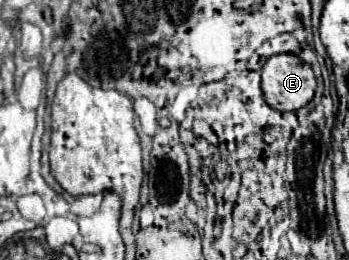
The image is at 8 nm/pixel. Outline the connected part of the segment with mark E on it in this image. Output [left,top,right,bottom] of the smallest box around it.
[261,55,315,111]

